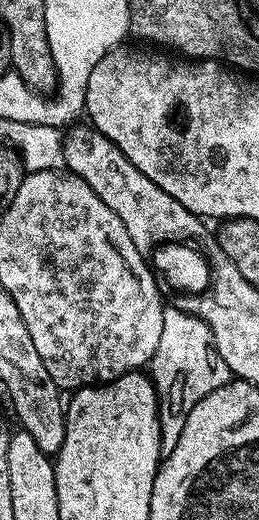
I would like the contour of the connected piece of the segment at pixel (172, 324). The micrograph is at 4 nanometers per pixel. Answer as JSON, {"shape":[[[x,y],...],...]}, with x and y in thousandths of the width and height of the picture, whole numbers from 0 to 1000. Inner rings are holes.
{"shape":[[[672,587],[633,588],[629,638],[606,679],[583,688],[575,719],[614,765],[622,848],[610,869],[618,877],[641,879],[668,871],[745,779],[807,763],[807,756],[896,735],[900,723],[869,694],[846,685],[830,650],[799,619],[764,606],[683,594]]]}

